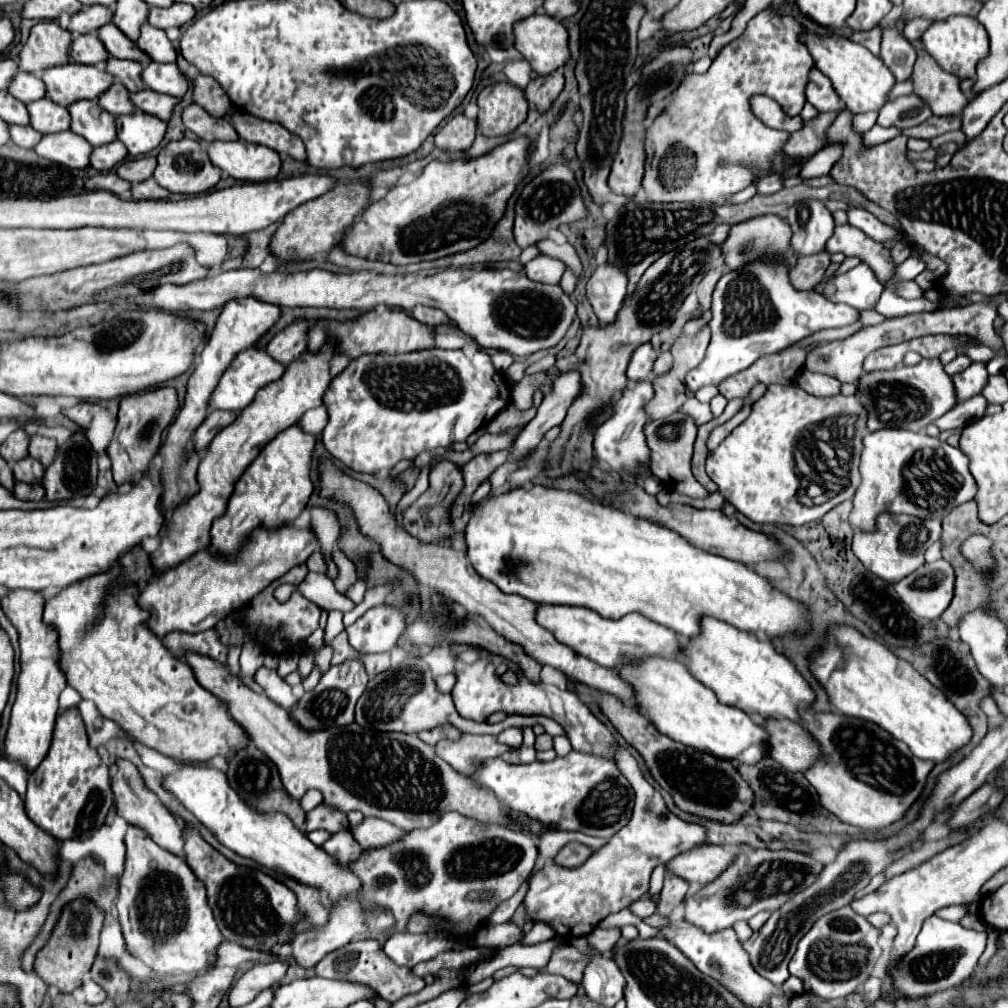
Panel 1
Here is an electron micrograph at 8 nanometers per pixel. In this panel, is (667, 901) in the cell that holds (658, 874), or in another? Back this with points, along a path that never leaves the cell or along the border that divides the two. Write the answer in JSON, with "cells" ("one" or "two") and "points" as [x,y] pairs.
{"cells":"two","points":[[658,896],[659,892],[662,890],[665,874],[667,872]]}

